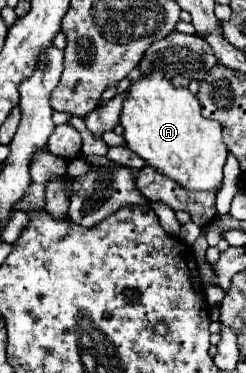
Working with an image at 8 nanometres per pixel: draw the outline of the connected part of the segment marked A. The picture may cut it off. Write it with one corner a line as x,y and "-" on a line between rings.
159,76
139,78
129,86
129,96
121,110
121,126
125,128
123,138
127,146
165,178
193,192
221,190
223,166
227,160
221,126
201,116
199,100
187,88
175,88
167,78

